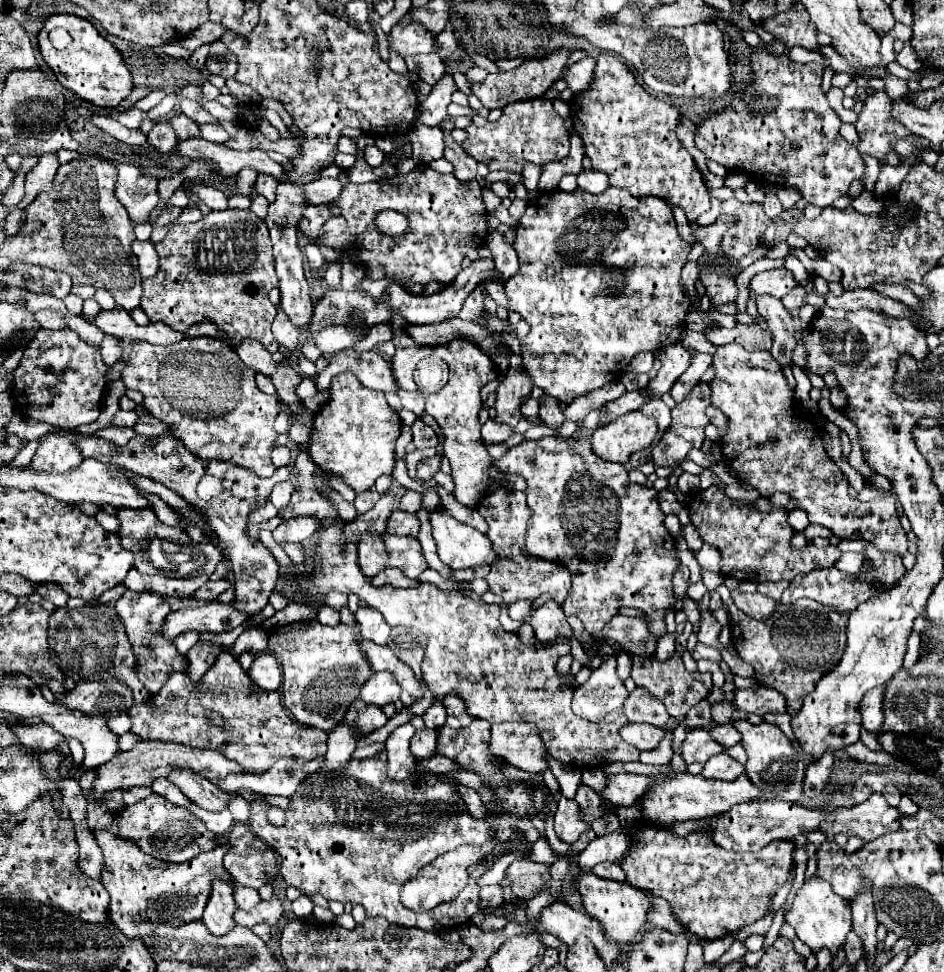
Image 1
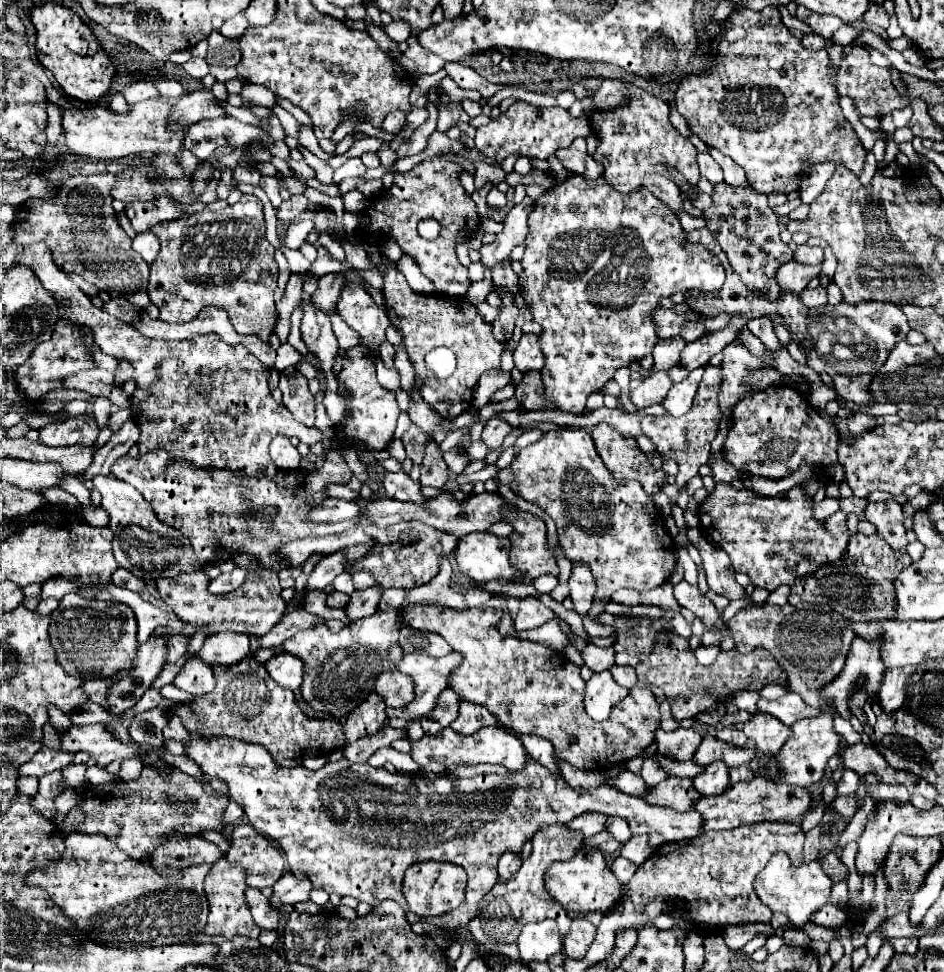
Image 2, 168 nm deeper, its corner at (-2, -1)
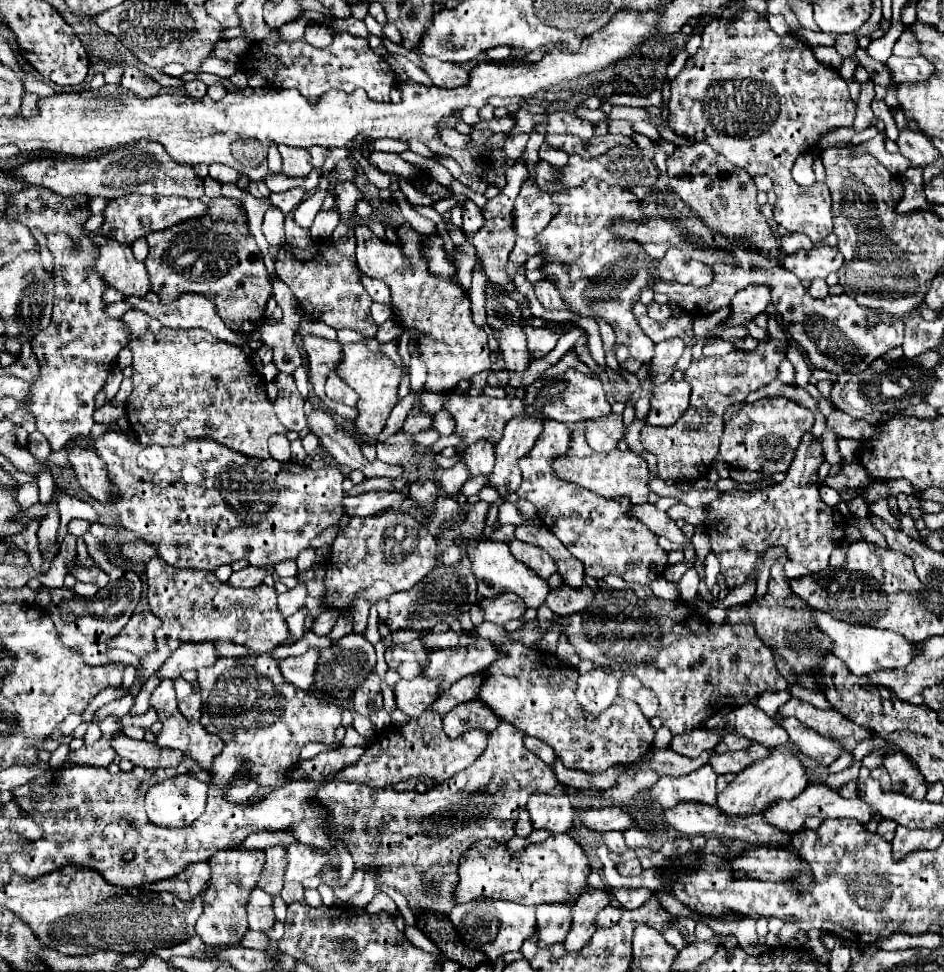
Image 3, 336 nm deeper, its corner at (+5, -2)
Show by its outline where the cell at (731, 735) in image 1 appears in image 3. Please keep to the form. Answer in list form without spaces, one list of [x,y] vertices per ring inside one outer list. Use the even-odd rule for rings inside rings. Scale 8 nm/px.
[[[728,733],[722,737],[722,741],[716,745],[716,753],[728,753],[728,751],[740,751],[750,747],[750,741],[738,733]]]

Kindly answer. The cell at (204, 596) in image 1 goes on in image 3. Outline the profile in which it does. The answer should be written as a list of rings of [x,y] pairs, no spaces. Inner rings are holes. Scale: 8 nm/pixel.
[[[244,567],[240,571],[234,571],[228,579],[228,585],[232,587],[254,587],[268,579],[266,575],[272,575],[274,569],[256,569],[256,567]]]

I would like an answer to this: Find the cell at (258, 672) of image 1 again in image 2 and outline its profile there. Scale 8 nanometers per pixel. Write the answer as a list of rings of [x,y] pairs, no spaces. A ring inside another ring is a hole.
[[[279,652],[277,656],[273,656],[269,662],[265,662],[271,678],[283,686],[289,688],[293,692],[297,692],[301,688],[303,682],[303,660],[299,656],[293,656],[289,652]]]

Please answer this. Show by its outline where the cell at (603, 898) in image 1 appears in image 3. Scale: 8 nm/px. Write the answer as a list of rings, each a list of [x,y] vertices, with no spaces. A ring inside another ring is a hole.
[[[552,835],[542,843],[530,845],[522,853],[510,855],[506,847],[498,841],[492,839],[482,839],[478,841],[470,851],[466,851],[466,857],[460,861],[458,875],[460,875],[460,885],[456,889],[456,903],[468,903],[476,897],[494,897],[494,899],[504,899],[504,901],[514,901],[520,905],[568,905],[568,901],[576,901],[580,893],[588,887],[588,875],[592,867],[588,865],[588,857],[584,849],[572,839],[570,835]]]

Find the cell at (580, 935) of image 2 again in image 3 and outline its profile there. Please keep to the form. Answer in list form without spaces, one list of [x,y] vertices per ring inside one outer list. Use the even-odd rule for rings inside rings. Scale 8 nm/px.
[[[586,889],[578,901],[572,905],[572,929],[568,931],[568,937],[564,939],[564,949],[568,953],[580,951],[588,941],[592,939],[592,933],[596,931],[596,911],[608,903],[608,893],[604,889]]]

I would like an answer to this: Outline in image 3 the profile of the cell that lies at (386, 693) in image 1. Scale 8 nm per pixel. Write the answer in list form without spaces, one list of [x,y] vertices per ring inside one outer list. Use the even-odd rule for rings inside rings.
[[[414,677],[410,681],[400,679],[392,687],[392,691],[398,709],[408,717],[420,717],[428,709],[428,705],[440,695],[438,683],[426,677]]]

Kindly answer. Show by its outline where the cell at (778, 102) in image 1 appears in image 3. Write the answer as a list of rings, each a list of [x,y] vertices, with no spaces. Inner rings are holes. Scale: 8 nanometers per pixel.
[[[734,1],[732,5],[724,7],[722,9],[722,15],[720,17],[714,17],[710,19],[704,29],[702,29],[702,45],[700,45],[700,53],[696,53],[694,57],[690,57],[684,65],[684,69],[678,73],[678,77],[670,83],[670,101],[668,101],[668,109],[670,109],[670,115],[668,115],[668,127],[680,135],[686,135],[688,139],[692,141],[704,141],[708,145],[712,145],[712,149],[716,149],[716,153],[724,155],[728,161],[732,161],[732,165],[740,165],[740,169],[748,169],[748,173],[754,175],[768,175],[774,183],[774,191],[778,195],[778,203],[776,203],[776,223],[786,227],[788,231],[796,231],[796,233],[804,233],[808,235],[814,243],[816,241],[822,241],[826,235],[832,233],[832,211],[830,211],[830,193],[828,189],[824,187],[812,187],[804,188],[800,187],[792,178],[791,171],[794,161],[798,159],[798,155],[810,151],[816,141],[838,129],[838,127],[852,127],[854,123],[854,117],[856,117],[856,105],[852,103],[850,99],[850,93],[848,93],[848,87],[846,87],[846,81],[840,77],[840,73],[836,69],[830,69],[830,67],[824,67],[816,57],[814,57],[814,51],[810,47],[806,47],[796,35],[788,33],[784,37],[776,35],[770,27],[768,27],[768,21],[762,19],[756,11],[752,9],[744,9],[742,7],[742,1]]]

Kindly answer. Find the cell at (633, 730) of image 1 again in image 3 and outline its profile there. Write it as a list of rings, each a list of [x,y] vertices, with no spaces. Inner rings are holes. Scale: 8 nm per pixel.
[[[690,729],[688,733],[674,735],[670,749],[684,757],[698,757],[702,751],[712,751],[720,741],[720,735],[708,729]]]

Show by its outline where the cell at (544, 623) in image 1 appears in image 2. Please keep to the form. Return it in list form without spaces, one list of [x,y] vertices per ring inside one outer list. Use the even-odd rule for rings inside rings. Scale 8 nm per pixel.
[[[525,598],[519,604],[519,612],[515,616],[515,630],[529,630],[529,628],[539,628],[541,624],[545,624],[547,620],[557,618],[553,610],[549,610],[547,606],[541,606],[537,598]]]

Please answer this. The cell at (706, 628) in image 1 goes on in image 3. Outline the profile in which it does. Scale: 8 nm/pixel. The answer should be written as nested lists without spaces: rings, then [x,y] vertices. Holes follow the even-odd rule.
[[[658,577],[656,581],[652,581],[652,583],[650,583],[650,589],[652,589],[654,595],[660,597],[660,599],[666,599],[666,601],[678,601],[678,599],[680,599],[680,591],[678,591],[676,583],[666,581],[664,577]]]

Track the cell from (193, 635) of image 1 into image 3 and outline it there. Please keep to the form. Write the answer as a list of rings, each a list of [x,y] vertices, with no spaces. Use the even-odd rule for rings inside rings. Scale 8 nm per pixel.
[[[136,613],[130,617],[122,633],[112,639],[110,645],[132,651],[136,657],[142,657],[144,653],[152,653],[152,649],[156,649],[156,629],[160,629],[160,619],[154,613]]]

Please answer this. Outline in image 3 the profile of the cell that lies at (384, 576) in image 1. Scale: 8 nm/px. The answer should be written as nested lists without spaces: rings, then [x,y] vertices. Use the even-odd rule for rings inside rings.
[[[326,609],[326,611],[322,611],[320,617],[314,621],[314,627],[312,627],[312,629],[314,629],[318,635],[328,635],[328,631],[334,627],[336,619],[338,619],[338,611]]]

